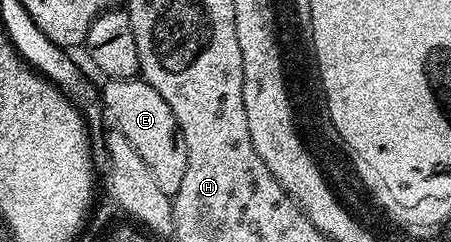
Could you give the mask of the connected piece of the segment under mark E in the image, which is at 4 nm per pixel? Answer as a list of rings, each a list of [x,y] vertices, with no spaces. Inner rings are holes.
[[[141,77],[107,78],[105,82],[100,87],[105,114],[114,118],[113,126],[124,133],[132,149],[140,153],[144,165],[148,165],[152,178],[160,184],[163,193],[172,197],[184,182],[184,169],[188,169],[188,149],[176,117],[172,109],[168,109],[168,101],[164,101],[164,97],[160,97],[160,93],[156,93],[156,89],[152,89],[152,85],[148,85]]]

